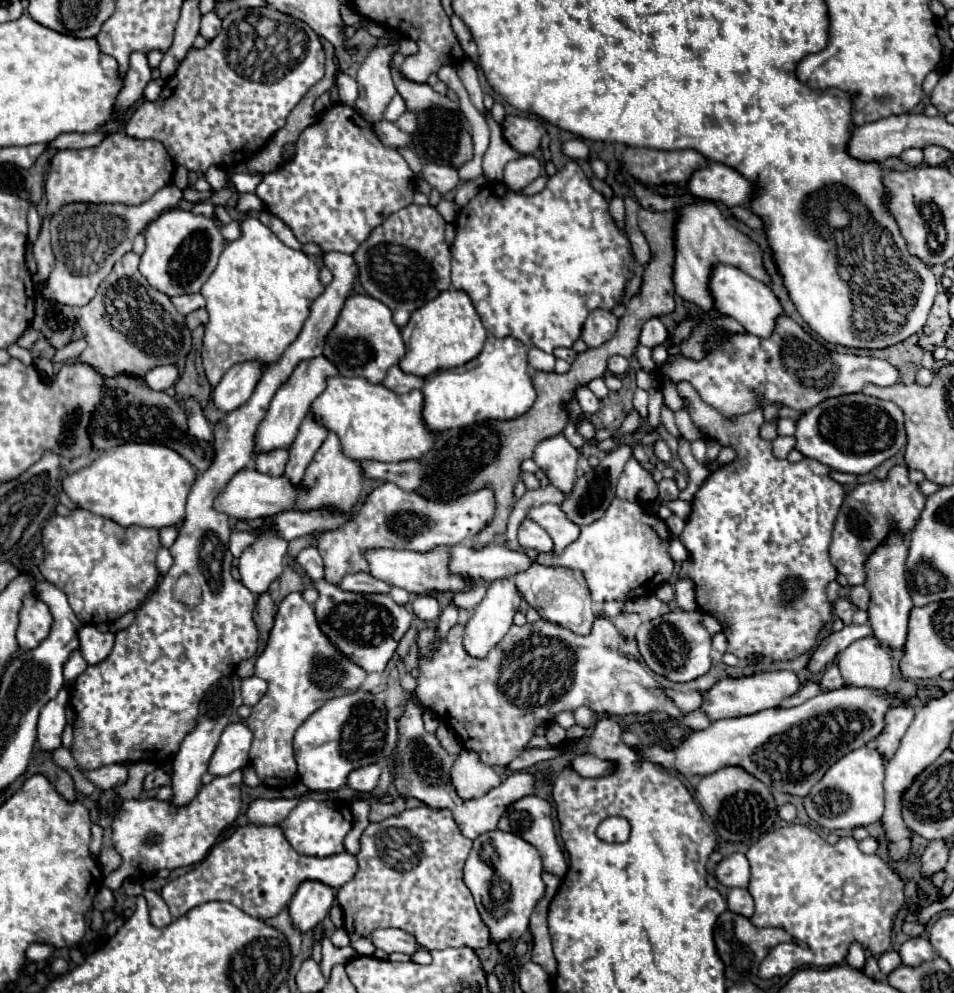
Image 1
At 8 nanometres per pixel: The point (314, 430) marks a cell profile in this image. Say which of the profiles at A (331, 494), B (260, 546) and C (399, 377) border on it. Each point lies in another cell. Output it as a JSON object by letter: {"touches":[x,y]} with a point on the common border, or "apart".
{"A":{"touches":[312,459]},"B":"apart","C":"apart"}

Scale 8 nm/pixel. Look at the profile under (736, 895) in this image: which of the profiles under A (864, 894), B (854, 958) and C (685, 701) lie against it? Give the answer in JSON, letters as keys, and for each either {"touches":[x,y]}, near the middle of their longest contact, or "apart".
{"A":{"touches":[753,901]},"B":"apart","C":"apart"}

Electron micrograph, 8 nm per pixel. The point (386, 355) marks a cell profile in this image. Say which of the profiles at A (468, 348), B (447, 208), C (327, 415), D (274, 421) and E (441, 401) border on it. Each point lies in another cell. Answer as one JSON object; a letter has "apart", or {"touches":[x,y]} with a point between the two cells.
{"A":{"touches":[404,344]},"B":"apart","C":{"touches":[360,377]},"D":{"touches":[331,363]},"E":"apart"}

